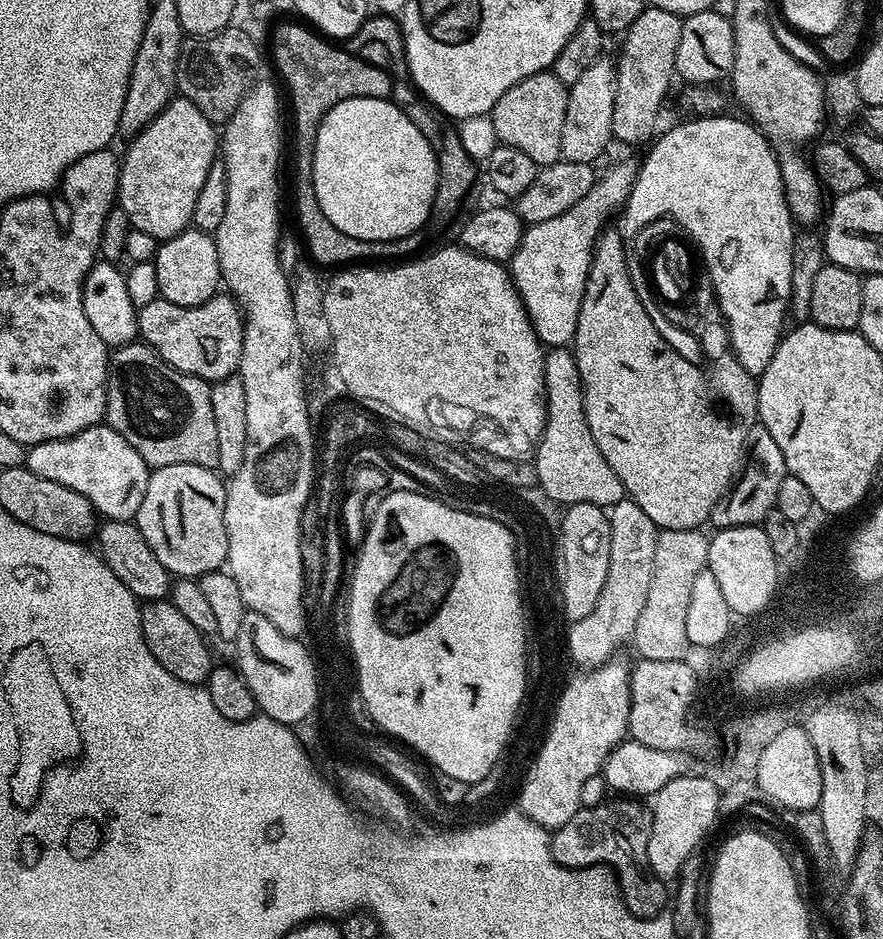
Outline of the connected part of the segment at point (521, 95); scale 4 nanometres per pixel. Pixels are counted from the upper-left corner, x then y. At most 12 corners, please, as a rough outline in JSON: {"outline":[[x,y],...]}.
{"outline":[[539,72],[506,90],[490,117],[500,144],[561,159],[569,85]]}

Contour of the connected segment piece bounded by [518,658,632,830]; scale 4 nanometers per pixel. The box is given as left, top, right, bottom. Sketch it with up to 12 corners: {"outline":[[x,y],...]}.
{"outline":[[613,658],[556,704],[519,811],[549,830],[579,810],[629,735],[632,674]]}

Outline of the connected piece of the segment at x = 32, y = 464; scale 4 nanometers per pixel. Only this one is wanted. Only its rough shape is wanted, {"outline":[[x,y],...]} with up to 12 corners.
{"outline":[[104,422],[31,445],[26,466],[131,521],[148,463]]}

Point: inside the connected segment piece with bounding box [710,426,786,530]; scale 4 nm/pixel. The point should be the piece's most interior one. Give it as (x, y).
(753, 494)

